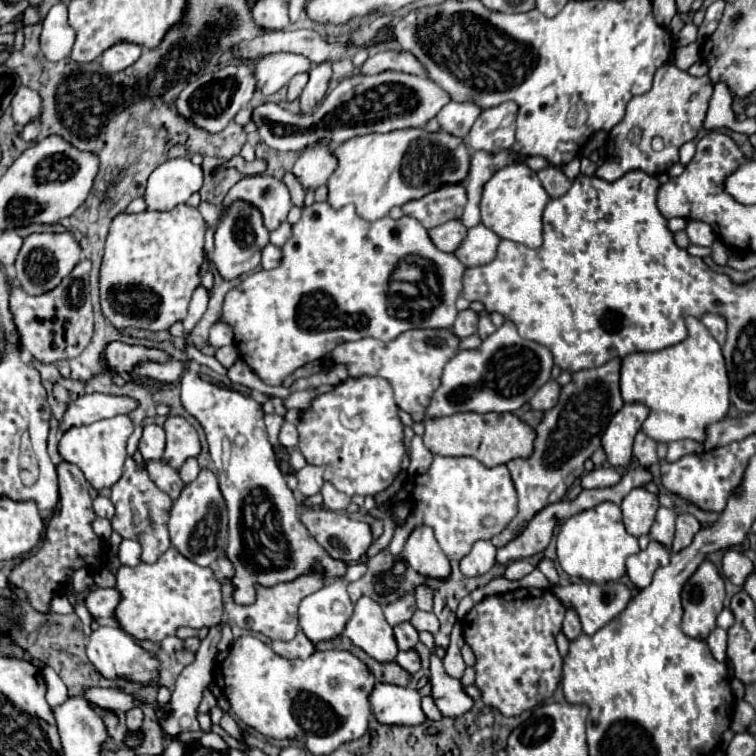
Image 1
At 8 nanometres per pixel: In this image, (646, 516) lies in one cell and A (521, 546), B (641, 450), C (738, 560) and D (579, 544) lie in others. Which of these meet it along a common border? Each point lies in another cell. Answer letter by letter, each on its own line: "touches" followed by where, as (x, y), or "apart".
A: touches (629, 492)
B: apart
C: apart
D: touches (624, 524)

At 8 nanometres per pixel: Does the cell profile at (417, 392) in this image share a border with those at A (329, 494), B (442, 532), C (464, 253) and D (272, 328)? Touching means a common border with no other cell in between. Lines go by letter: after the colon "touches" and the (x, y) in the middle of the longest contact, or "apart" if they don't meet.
A: apart
B: apart
C: apart
D: touches (385, 340)

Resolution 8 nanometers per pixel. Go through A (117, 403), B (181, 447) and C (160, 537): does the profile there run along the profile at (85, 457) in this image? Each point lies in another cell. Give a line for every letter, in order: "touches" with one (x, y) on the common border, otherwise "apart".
A: touches (94, 421)
B: apart
C: touches (121, 473)

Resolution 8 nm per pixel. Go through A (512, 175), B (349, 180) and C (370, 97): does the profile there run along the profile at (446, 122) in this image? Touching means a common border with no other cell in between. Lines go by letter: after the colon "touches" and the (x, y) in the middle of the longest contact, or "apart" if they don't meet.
A: apart
B: touches (452, 134)
C: touches (441, 108)

